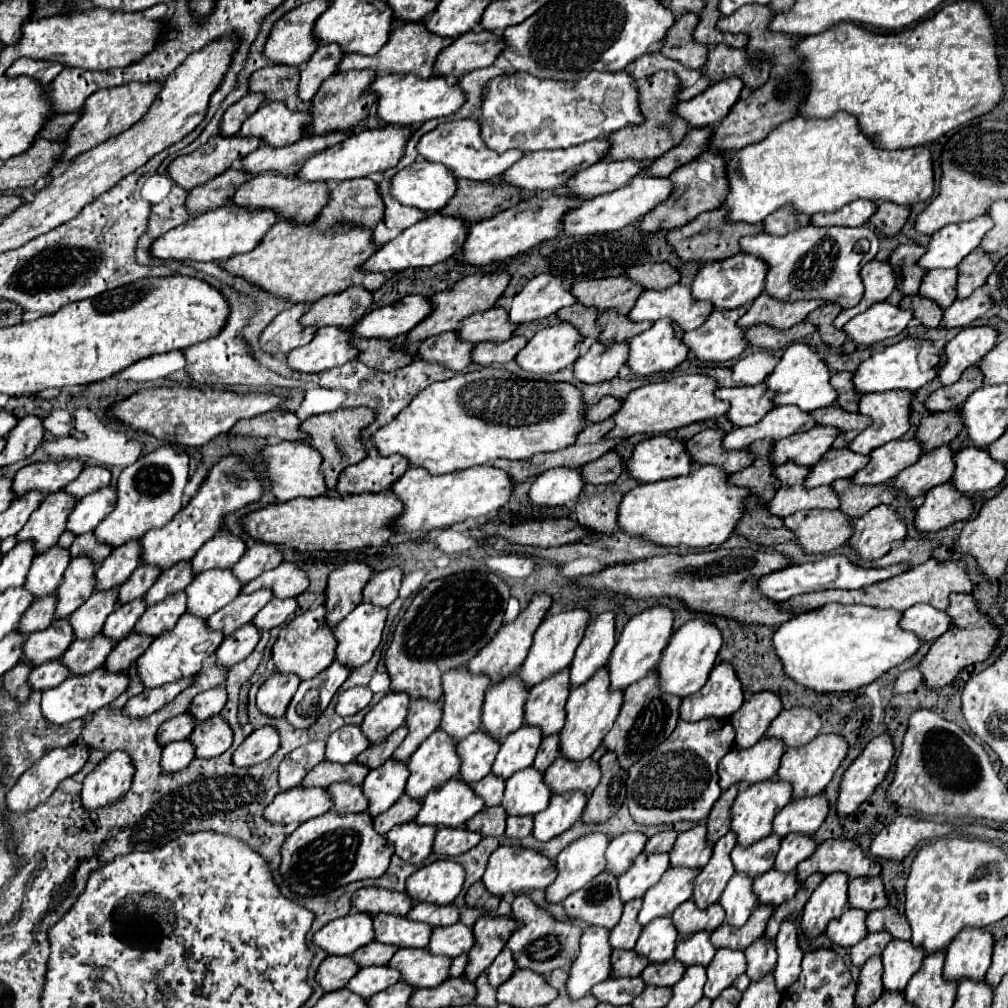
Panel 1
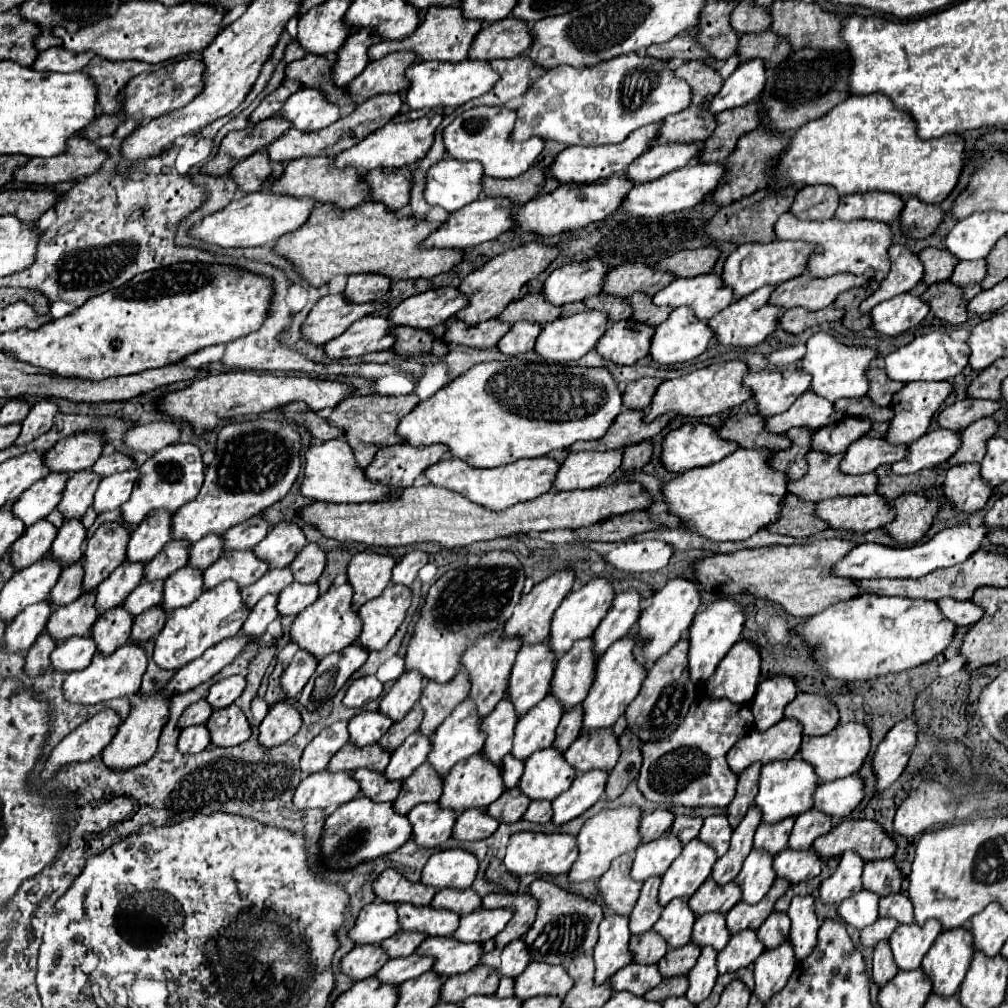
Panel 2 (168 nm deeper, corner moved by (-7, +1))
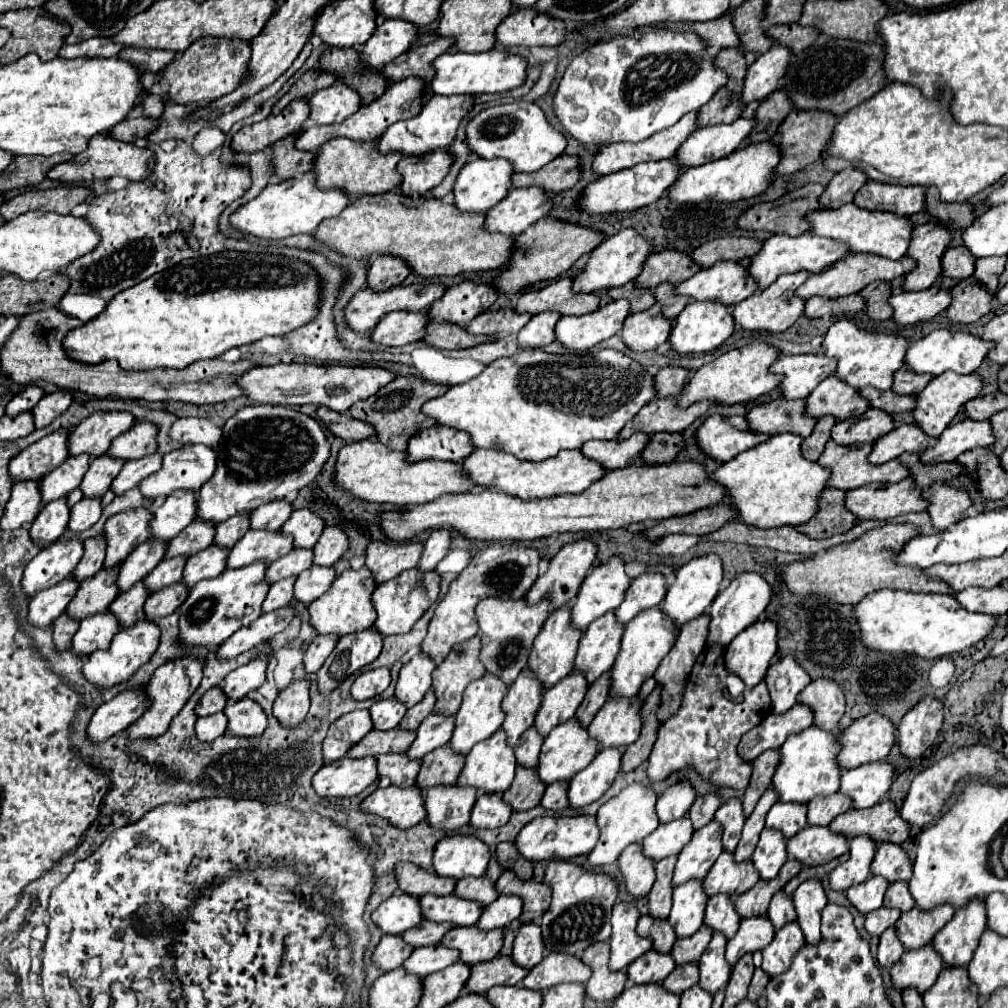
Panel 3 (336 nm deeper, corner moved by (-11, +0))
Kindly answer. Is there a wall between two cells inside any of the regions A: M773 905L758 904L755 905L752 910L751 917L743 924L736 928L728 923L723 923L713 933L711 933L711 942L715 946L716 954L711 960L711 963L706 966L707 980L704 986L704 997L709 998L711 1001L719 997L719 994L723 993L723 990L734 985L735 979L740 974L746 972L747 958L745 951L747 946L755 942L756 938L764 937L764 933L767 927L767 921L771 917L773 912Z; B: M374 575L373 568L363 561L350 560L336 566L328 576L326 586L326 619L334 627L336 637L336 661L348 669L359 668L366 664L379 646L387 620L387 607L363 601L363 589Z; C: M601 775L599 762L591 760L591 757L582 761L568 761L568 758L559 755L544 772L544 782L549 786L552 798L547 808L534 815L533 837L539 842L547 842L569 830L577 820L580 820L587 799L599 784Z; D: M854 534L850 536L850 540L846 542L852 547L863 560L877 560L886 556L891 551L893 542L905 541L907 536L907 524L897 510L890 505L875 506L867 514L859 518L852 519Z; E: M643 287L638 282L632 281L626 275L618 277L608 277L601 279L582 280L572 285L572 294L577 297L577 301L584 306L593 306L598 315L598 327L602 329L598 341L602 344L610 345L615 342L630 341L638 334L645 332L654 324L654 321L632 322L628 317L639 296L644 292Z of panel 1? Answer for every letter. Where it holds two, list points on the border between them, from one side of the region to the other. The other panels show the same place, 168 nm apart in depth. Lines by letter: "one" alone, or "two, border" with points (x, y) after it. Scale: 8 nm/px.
A: two, border (716, 949), (733, 948), (743, 951)
B: two, border (363, 601), (348, 613), (334, 627)
C: two, border (552, 795), (578, 789), (588, 796)
D: one
E: two, border (600, 312), (607, 308), (614, 308), (619, 313), (627, 315)

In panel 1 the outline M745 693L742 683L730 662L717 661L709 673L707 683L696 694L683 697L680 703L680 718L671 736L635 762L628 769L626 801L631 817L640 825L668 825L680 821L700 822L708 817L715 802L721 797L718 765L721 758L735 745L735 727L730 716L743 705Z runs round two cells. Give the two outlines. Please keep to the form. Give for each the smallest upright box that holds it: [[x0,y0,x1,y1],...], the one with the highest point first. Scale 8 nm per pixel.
[[679,661,744,722],[625,717,735,826]]

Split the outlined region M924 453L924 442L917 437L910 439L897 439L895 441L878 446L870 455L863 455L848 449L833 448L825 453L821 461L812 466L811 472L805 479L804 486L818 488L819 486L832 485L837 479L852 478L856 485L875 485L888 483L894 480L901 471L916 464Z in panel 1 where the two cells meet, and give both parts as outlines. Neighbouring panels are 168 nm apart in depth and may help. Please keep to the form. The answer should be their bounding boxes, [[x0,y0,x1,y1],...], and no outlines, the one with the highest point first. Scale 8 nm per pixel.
[[852,437,924,485],[804,448,870,488]]

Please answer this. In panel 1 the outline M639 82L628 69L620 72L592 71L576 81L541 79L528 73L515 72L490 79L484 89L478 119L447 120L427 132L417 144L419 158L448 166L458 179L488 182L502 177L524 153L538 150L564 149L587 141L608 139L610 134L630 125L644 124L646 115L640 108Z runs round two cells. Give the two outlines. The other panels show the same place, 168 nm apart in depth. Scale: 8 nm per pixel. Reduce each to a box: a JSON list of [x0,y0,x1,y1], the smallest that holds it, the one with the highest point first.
[[480,69,646,153],[416,118,524,182]]

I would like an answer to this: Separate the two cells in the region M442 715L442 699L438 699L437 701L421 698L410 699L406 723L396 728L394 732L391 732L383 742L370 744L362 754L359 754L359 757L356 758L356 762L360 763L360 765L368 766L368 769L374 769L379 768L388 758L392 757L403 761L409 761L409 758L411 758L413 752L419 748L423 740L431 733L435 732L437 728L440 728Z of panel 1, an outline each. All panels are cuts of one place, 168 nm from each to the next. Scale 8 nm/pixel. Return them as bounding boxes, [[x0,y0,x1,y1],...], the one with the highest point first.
[[395,699,443,761],[356,723,409,769]]

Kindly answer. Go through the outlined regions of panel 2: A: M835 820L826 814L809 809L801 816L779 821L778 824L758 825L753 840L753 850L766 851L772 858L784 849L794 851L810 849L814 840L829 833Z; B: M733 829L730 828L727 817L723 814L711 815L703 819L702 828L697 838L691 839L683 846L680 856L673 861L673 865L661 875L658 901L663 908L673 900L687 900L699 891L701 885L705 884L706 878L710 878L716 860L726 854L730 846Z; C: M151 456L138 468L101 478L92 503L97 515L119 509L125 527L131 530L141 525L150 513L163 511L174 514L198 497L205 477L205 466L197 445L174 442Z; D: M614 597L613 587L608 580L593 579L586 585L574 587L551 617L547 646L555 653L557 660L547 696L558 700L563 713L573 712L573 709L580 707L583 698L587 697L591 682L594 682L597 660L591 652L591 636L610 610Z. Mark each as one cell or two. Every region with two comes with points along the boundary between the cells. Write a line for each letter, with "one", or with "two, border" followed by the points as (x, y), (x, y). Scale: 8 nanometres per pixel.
A: two, border (795, 818), (788, 837), (788, 847)
B: two, border (697, 839), (705, 842), (719, 857)
C: two, border (138, 468), (131, 493), (119, 508)
D: two, border (590, 638), (578, 640), (567, 651), (557, 656)

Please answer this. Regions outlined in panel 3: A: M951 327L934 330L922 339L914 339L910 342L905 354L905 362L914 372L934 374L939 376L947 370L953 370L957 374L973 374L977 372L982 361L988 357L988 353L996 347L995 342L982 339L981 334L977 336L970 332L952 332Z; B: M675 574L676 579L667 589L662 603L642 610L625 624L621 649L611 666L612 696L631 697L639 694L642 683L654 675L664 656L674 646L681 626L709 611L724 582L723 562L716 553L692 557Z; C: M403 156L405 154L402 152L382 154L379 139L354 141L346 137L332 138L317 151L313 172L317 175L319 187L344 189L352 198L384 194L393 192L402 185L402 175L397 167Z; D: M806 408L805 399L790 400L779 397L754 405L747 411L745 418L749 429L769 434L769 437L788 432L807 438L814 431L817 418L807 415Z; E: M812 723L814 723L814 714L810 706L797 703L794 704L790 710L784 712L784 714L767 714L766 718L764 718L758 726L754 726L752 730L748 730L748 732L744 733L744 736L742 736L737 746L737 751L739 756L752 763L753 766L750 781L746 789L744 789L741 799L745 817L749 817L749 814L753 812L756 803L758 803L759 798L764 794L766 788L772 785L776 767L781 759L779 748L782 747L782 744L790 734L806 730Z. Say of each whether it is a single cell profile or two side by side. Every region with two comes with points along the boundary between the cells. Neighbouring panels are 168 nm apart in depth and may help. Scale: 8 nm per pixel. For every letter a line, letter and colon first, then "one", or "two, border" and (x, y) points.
A: one
B: two, border (659, 606), (661, 611), (678, 629)
C: one
D: one
E: two, border (778, 749), (766, 749), (752, 762)

